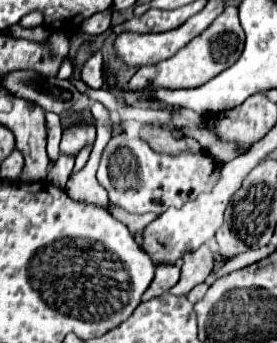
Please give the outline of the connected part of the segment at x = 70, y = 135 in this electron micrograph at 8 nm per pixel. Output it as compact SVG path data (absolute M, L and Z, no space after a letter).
M80 121L76 125L70 125L64 129L62 133L62 141L60 141L60 151L66 155L78 155L78 151L84 145L94 143L96 139L96 129L94 123L88 121Z

